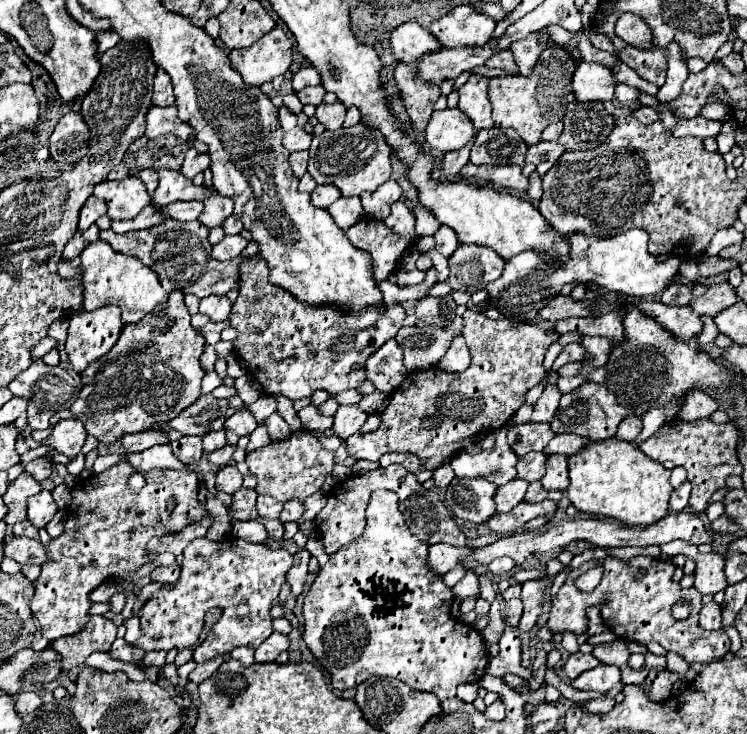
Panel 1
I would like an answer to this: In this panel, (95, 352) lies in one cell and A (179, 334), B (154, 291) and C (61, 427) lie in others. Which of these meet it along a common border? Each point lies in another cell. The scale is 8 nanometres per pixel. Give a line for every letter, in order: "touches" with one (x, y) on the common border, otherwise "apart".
A: touches (106, 352)
B: touches (107, 305)
C: apart

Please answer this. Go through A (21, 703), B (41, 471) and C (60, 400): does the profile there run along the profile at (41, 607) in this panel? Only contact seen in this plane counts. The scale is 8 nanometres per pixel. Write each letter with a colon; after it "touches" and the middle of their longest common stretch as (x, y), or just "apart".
A: apart
B: apart
C: apart

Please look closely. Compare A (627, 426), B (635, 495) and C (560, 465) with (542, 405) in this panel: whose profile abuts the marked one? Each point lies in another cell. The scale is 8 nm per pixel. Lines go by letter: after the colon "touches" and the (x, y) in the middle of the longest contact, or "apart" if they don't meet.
A: apart
B: apart
C: apart

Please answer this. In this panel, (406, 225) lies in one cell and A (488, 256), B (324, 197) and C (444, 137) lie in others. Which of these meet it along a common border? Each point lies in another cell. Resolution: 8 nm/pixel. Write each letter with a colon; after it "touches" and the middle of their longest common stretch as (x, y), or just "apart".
A: apart
B: apart
C: apart

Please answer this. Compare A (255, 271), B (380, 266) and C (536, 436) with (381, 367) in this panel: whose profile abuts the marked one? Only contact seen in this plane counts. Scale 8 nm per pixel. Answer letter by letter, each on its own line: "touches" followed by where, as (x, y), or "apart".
A: touches (373, 353)
B: apart
C: apart

